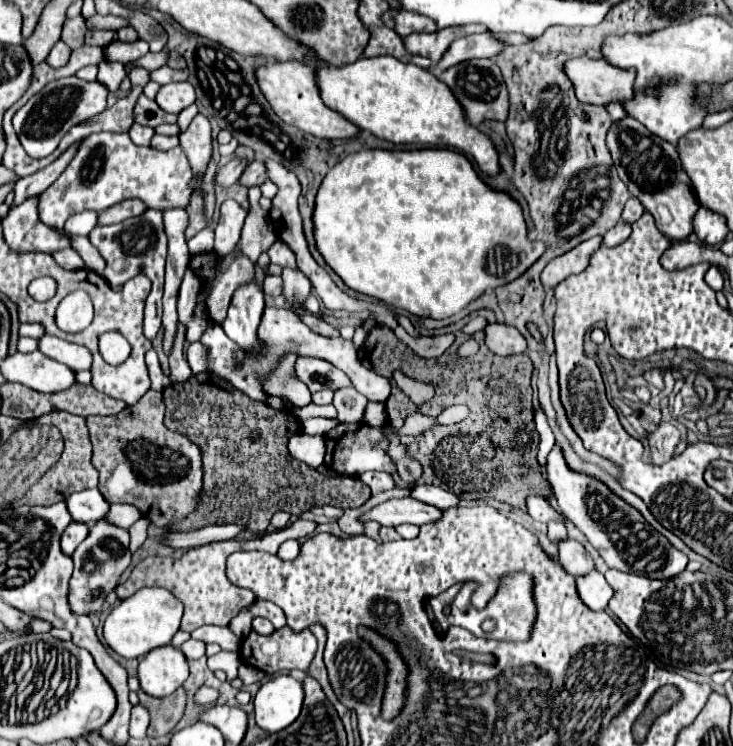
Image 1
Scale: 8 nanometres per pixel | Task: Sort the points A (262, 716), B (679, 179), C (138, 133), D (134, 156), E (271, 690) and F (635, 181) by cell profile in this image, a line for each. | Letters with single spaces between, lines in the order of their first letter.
A E
B F
C
D

